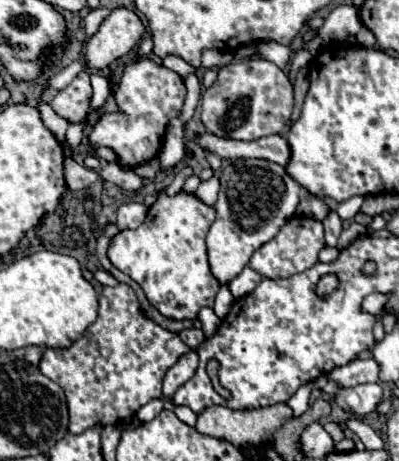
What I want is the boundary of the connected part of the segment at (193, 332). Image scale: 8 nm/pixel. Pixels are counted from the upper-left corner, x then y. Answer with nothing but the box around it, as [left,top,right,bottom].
[179,328,205,348]

